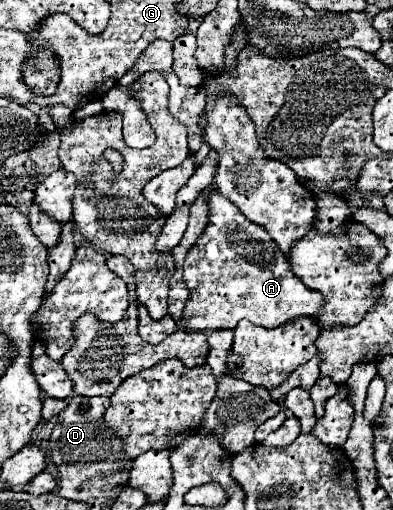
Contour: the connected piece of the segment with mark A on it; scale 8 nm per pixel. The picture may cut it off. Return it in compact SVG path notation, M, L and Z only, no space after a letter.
M215 192L209 198L209 224L185 258L183 278L191 292L183 322L183 326L189 330L219 330L219 328L233 330L237 322L243 318L251 320L257 326L277 328L297 316L315 316L325 304L325 296L321 292L307 288L293 274L287 256L277 248L277 244L273 244L265 228L245 220L239 208L233 206L229 200L225 200L219 192Z

